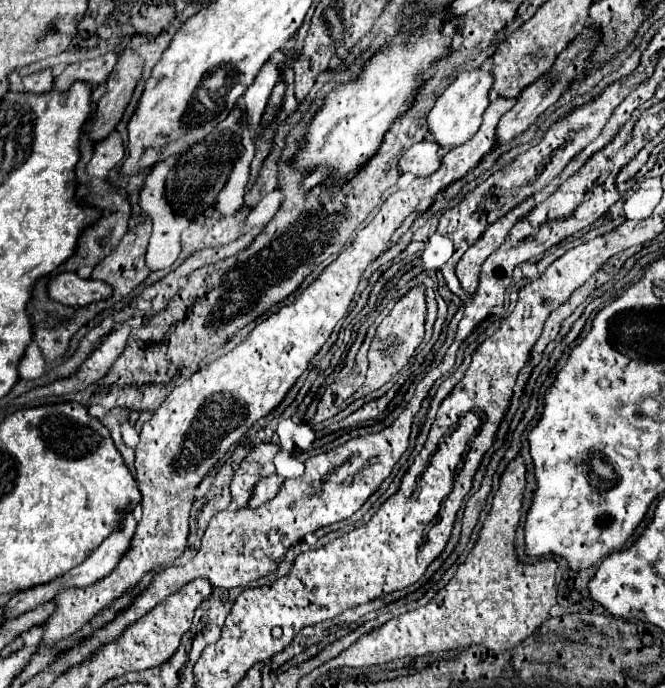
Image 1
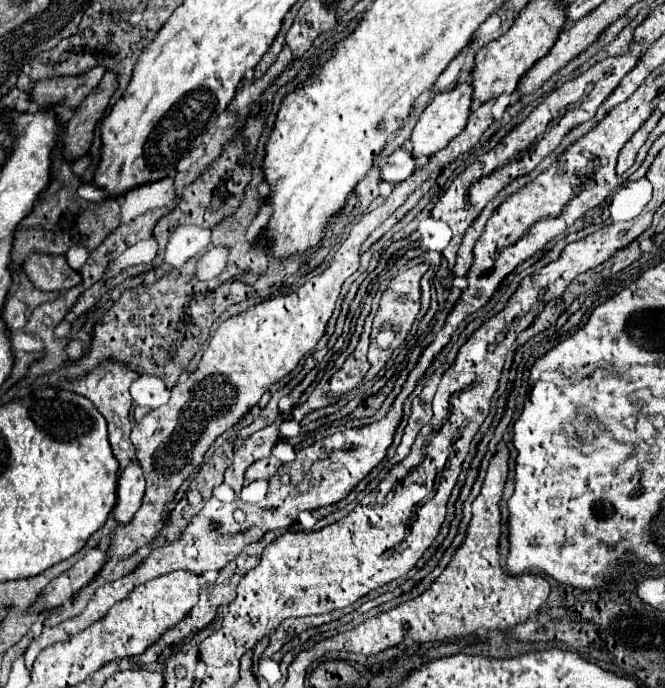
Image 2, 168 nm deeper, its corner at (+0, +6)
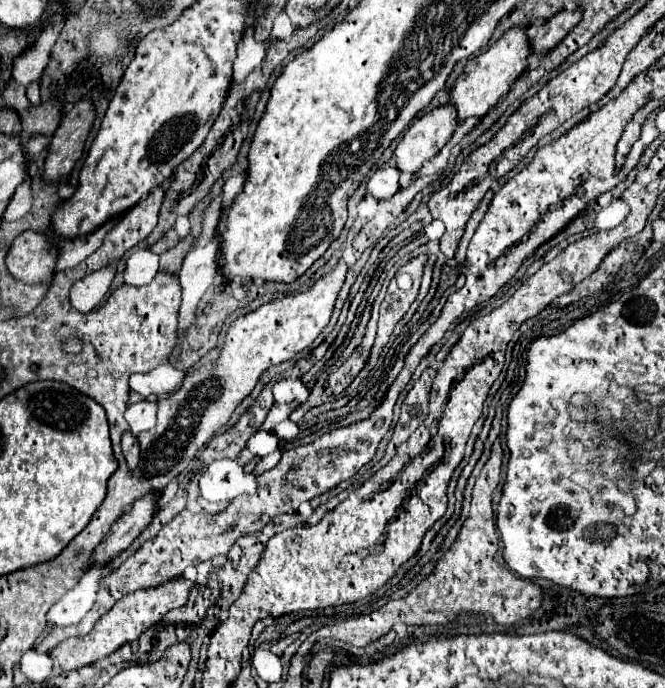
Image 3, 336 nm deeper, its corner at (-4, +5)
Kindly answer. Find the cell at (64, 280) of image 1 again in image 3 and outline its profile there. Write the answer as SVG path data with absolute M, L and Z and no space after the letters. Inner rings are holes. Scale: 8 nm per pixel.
M34 231L18 235L6 255L6 267L12 277L30 285L52 283L56 261L58 249L54 243L46 235Z

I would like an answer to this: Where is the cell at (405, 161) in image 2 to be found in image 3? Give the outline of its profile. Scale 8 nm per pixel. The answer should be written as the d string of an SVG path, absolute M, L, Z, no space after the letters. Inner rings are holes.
M384 163L370 177L366 195L374 195L378 199L390 199L398 191L400 191L400 169L396 169L394 163Z

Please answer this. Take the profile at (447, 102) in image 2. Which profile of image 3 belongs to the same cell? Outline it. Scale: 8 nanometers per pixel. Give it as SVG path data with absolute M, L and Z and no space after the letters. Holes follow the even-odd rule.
M446 103L428 111L408 127L398 143L394 151L396 167L400 171L418 171L426 159L434 157L448 143L456 127L458 111L454 105Z

